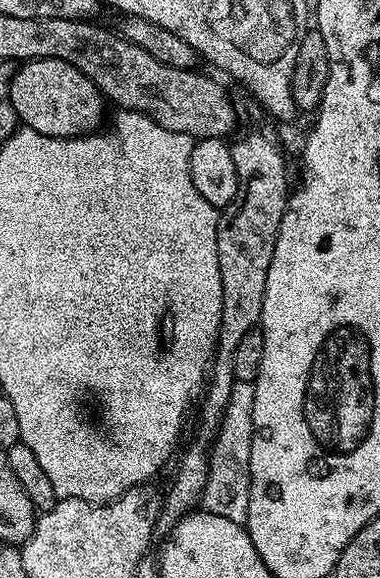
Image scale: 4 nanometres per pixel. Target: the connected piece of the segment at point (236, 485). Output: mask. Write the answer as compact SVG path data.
M237 380L230 391L230 403L226 403L222 423L210 442L206 487L200 496L203 512L222 515L222 519L231 519L233 523L243 526L247 526L250 511L250 447L253 411L253 382Z

